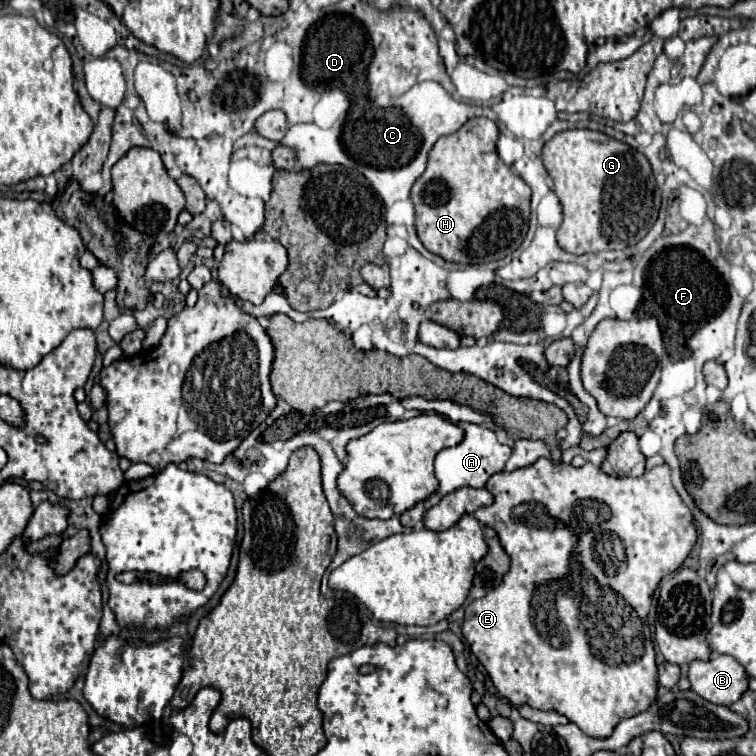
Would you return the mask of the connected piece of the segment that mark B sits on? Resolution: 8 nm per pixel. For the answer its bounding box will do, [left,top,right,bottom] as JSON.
[687,656,747,706]

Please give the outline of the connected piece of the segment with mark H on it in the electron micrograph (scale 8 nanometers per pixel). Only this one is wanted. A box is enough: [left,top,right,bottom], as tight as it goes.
[411,116,531,264]

